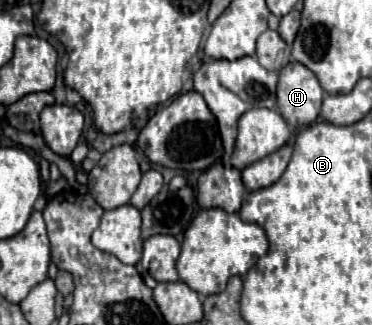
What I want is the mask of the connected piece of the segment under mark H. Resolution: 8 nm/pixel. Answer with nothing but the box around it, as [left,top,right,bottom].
[277,62,323,128]

